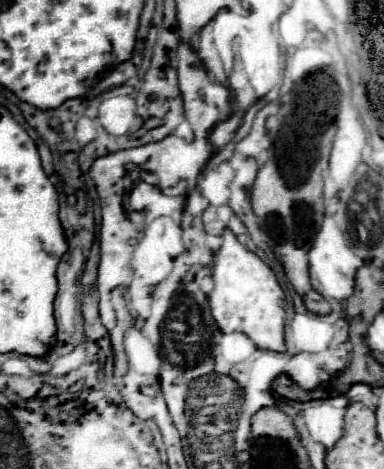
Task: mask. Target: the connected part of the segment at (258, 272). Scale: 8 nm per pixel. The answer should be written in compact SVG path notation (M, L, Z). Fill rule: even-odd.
M227 228L223 232L223 244L213 258L213 282L215 288L209 294L211 314L223 332L243 332L257 348L285 352L283 326L285 326L285 294L273 274L273 270L251 250L247 250L235 234Z

